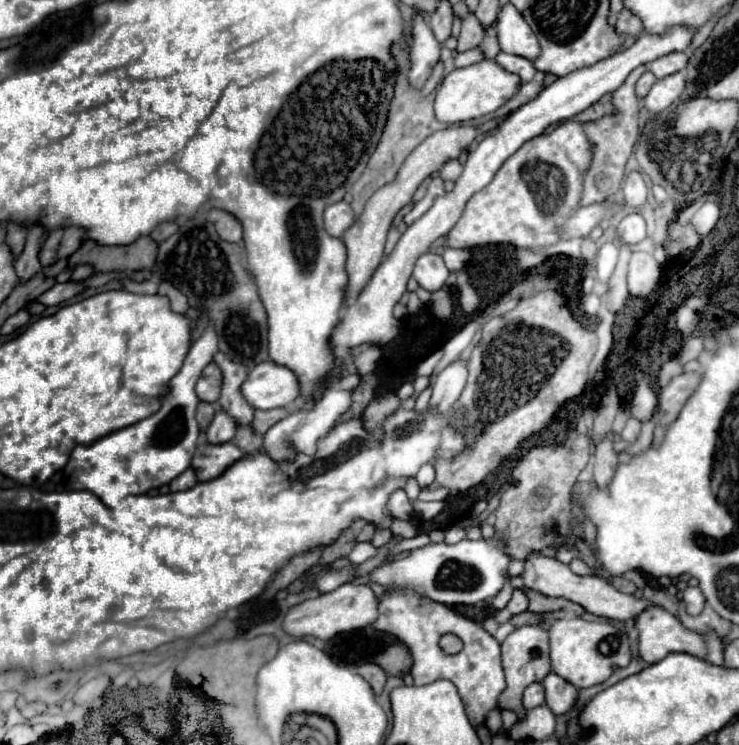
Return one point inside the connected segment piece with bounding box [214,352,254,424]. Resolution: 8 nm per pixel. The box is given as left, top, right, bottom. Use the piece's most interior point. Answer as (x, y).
(233, 373)

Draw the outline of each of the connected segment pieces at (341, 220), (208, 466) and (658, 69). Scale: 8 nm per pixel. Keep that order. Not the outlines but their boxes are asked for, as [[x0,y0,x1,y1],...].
[[324,202,354,238],[192,442,244,482],[648,52,688,80]]

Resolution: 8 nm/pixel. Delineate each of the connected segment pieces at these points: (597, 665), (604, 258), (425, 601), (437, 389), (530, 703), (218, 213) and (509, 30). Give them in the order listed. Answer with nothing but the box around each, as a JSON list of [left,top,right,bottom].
[[550,616,632,688],[596,244,618,280],[372,588,506,728],[430,360,468,412],[522,682,544,710],[206,210,242,242],[496,4,540,62]]

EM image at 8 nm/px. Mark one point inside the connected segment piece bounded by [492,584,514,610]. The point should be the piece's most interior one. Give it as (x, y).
(503, 598)

